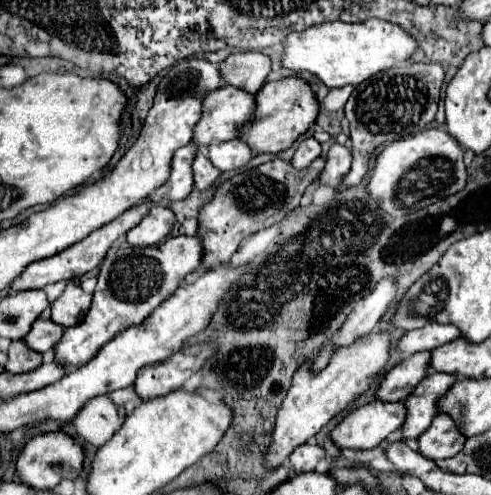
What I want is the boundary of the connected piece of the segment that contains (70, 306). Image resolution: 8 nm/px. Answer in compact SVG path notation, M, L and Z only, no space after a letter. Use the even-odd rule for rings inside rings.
M68 282L66 290L60 294L56 302L52 302L52 322L60 324L62 328L70 328L82 322L86 316L86 310L90 308L92 294L82 292L80 286Z

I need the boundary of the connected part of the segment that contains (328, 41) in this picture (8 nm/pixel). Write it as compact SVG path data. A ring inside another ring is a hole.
M368 18L366 22L356 24L324 22L310 26L304 32L288 34L284 42L282 66L294 72L308 70L316 74L326 86L342 88L346 84L358 86L366 78L392 68L396 62L410 60L414 50L418 50L418 40L412 34L406 34L402 26L380 18Z

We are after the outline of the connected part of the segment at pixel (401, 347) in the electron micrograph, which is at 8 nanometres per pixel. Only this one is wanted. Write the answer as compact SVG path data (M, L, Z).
M428 324L418 330L410 330L396 342L396 350L402 356L410 356L424 350L434 350L446 342L458 338L458 328L448 324Z

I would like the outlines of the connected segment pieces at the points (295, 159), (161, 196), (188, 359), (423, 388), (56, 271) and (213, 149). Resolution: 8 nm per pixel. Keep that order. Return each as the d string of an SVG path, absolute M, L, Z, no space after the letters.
M306 138L306 140L302 140L300 144L298 144L298 150L296 150L296 154L292 156L292 164L294 164L294 168L306 168L312 160L316 160L318 156L320 156L320 152L322 152L322 148L320 148L320 144L316 142L316 138Z
M194 142L182 146L174 158L172 158L172 174L164 186L160 186L152 196L148 196L150 202L162 204L162 200L182 200L190 194L194 188L194 176L192 176L192 162L194 154L198 154L200 148L194 146Z
M198 344L192 348L182 348L180 352L172 354L170 358L156 362L152 366L144 366L136 378L136 394L142 400L166 396L178 390L200 366L210 358L214 346L212 344Z
M430 372L416 388L414 392L404 400L406 406L406 422L402 424L400 432L404 440L416 440L432 422L436 416L436 400L456 382L456 376L442 374L442 372Z
M140 202L136 208L132 206L130 210L126 210L126 214L120 214L114 222L108 222L106 226L94 230L94 234L90 234L82 242L76 242L74 246L66 248L62 254L54 254L54 258L44 258L42 262L34 262L34 264L26 266L22 276L12 282L12 292L14 290L32 290L32 288L16 288L16 286L46 286L46 284L54 284L54 282L60 282L60 280L68 282L68 280L74 280L76 276L82 276L82 274L94 270L104 260L104 256L106 256L108 248L112 246L112 242L116 242L130 228L134 228L148 212L150 212L150 202Z
M236 138L236 140L212 144L208 148L208 158L216 168L226 172L226 170L238 170L246 166L254 158L254 152L250 150L250 146L246 146L246 142Z

